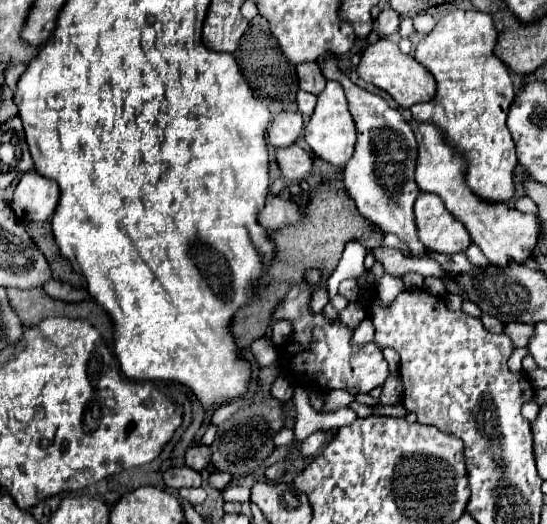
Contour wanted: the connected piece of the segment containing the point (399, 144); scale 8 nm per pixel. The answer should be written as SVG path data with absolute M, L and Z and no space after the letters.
M329 57L325 61L323 75L325 79L333 79L343 85L347 101L351 105L351 115L357 125L355 153L345 165L343 173L343 183L349 197L357 203L359 213L373 225L377 225L383 235L395 233L409 245L409 251L413 255L427 255L427 249L423 247L423 243L419 243L413 215L413 203L419 197L419 187L413 177L417 163L417 141L409 123L379 95L357 87L349 77L345 77L335 65L335 57Z

